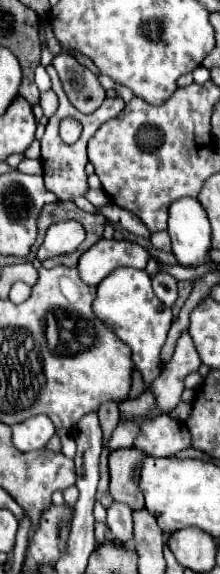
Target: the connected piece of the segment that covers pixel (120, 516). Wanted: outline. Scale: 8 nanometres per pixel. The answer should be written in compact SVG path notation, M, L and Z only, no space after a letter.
M112 503L108 509L108 527L114 533L114 537L132 547L134 545L134 527L132 527L132 509L124 503Z

